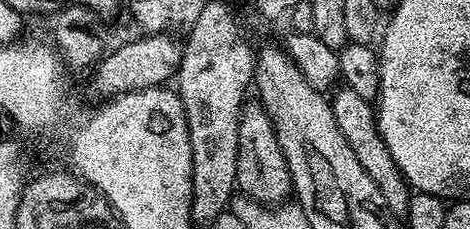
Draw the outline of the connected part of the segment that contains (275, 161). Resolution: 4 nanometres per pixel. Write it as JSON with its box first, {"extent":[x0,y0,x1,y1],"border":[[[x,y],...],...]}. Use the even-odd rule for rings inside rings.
{"extent":[236,101,291,206],"border":[[[247,101],[238,118],[238,155],[236,156],[237,189],[261,206],[276,206],[291,197],[290,173],[276,136],[276,128],[261,101]]]}

